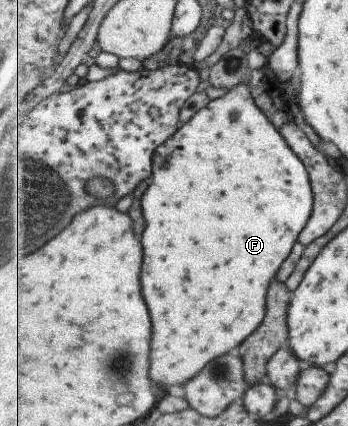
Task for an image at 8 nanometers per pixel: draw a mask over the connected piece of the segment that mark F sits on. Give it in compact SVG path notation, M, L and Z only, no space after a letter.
M245 79L237 87L230 89L221 97L211 100L191 121L182 124L179 131L170 140L159 147L154 157L153 183L150 183L142 196L141 207L145 219L142 233L145 261L143 264L143 295L151 309L151 319L155 323L153 337L153 365L151 379L155 375L155 383L165 389L168 385L185 385L197 377L214 359L222 355L234 353L237 348L266 319L268 292L283 262L291 255L293 248L307 222L314 213L315 196L312 189L310 171L302 158L291 149L286 137L256 104L251 93L249 79Z

